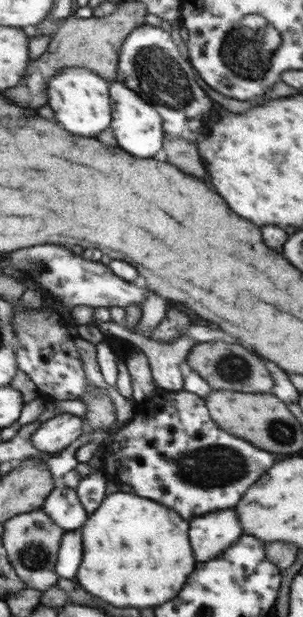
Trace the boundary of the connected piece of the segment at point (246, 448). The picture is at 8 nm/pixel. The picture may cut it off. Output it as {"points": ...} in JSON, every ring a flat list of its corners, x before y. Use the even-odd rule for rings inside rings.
{"points":[[158,388,152,398,141,401,140,407,135,407,134,416,125,426,108,437,103,446,100,467,131,486,140,497,162,501,182,513,182,517,194,519,206,513,236,507,246,491,268,471,268,467,276,463,276,455,268,451,220,429,210,417,207,401,196,393]]}

